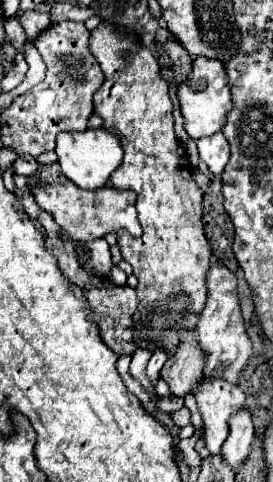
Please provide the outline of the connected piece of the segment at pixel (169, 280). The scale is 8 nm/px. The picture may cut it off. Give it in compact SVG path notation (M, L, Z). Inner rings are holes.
M100 23L90 37L90 51L96 55L106 79L104 85L94 95L94 113L104 119L104 129L114 131L124 149L122 165L112 173L110 183L118 191L136 191L138 195L138 219L142 223L144 235L140 239L133 237L127 230L117 232L117 243L122 257L134 267L134 275L138 277L138 299L140 307L134 313L134 343L136 347L150 347L152 351L164 349L170 357L176 353L180 335L196 331L196 323L200 311L204 309L208 287L206 275L210 271L212 253L208 249L208 241L204 237L202 227L202 191L192 179L192 171L188 169L188 157L184 147L178 143L174 135L174 119L172 119L172 99L168 95L168 85L160 77L160 65L154 59L152 51L138 45L136 33L128 29L128 33L120 33L112 23ZM130 53L126 61L124 55Z

